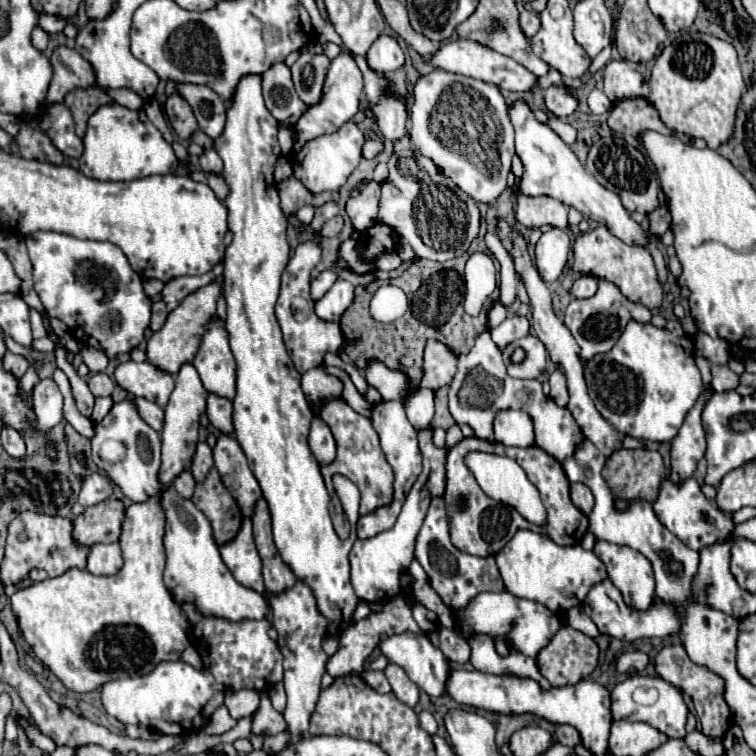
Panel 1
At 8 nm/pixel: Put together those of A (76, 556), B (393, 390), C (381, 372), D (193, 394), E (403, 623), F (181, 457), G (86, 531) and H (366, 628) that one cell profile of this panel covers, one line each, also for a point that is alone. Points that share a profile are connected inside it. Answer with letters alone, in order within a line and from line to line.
A
B C
D F
E H
G

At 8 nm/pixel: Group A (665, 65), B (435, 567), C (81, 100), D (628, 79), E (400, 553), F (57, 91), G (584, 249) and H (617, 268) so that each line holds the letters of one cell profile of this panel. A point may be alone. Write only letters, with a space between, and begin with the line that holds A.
A
B
C
D
E
F
G H

